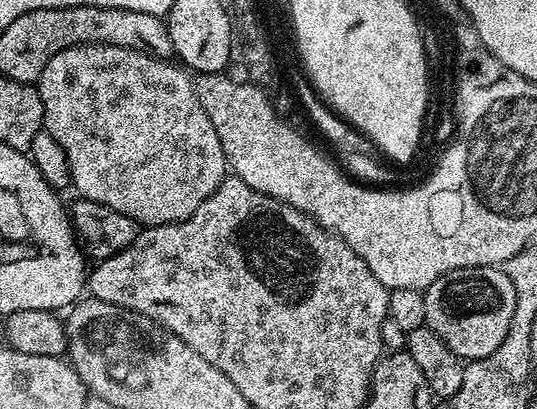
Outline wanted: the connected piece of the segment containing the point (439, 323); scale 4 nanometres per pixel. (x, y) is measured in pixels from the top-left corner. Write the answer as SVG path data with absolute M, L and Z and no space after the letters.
M499 266L454 269L424 291L426 325L460 359L471 361L490 357L510 329L514 318L514 281Z

